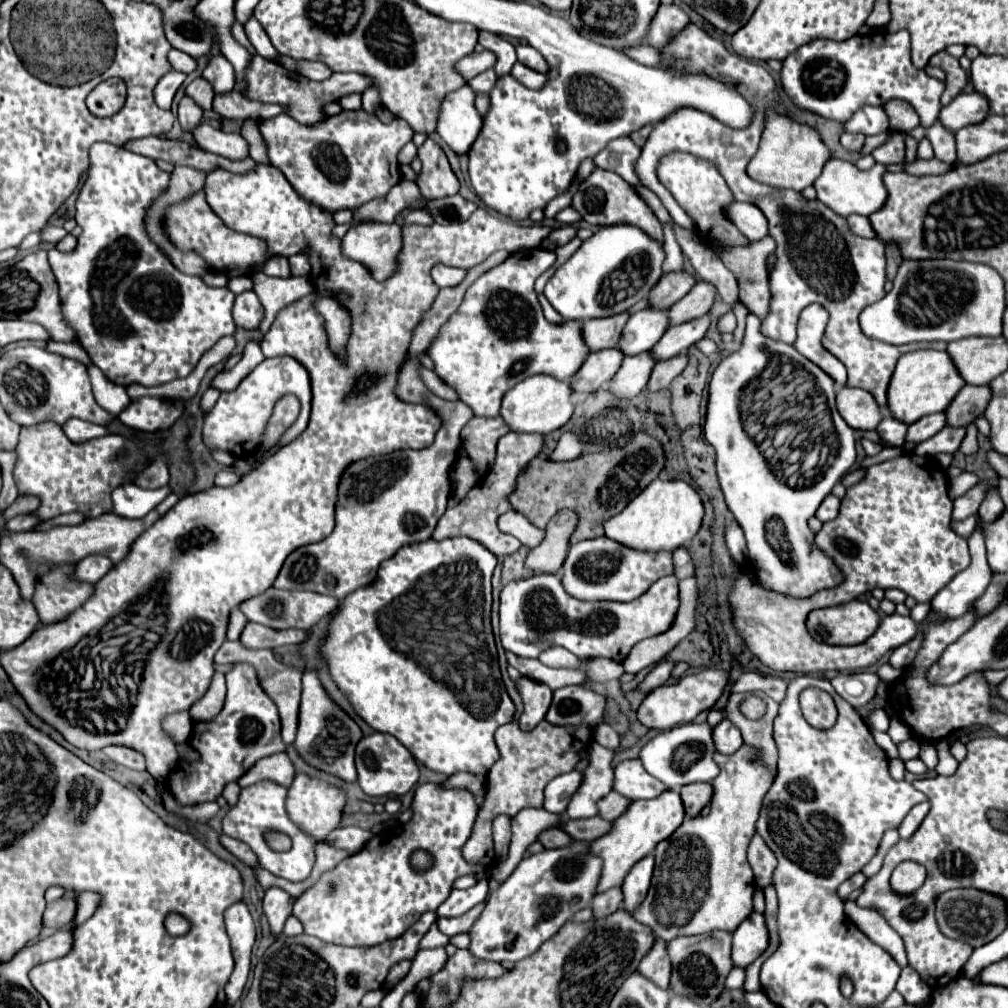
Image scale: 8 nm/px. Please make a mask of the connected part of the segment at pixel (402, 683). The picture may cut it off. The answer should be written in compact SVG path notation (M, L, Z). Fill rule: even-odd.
M452 537L444 541L426 539L424 543L408 543L408 547L402 547L392 559L386 559L380 565L374 583L356 589L342 601L338 613L328 627L328 637L322 643L322 655L328 661L328 669L338 687L348 695L356 713L374 731L394 735L404 747L408 747L408 751L412 751L412 755L420 763L444 775L452 775L458 771L474 775L488 773L500 757L494 743L494 731L500 725L510 723L514 717L514 703L506 695L500 677L496 645L490 627L490 577L496 563L496 555L482 547L482 543L476 543L468 537ZM382 605L394 605L394 609L386 613L382 621L382 631L386 639L380 631ZM434 645L450 647L450 653L454 657L460 657L454 663L454 669L448 671L448 677L454 685L450 687L452 691L442 681L434 681L422 667L412 663L412 659L418 659L424 653L434 653Z

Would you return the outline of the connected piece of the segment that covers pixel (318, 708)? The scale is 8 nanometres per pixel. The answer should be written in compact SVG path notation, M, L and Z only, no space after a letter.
M308 669L302 677L302 703L300 703L300 725L298 725L298 753L306 759L306 763L332 773L340 779L354 779L356 781L356 767L354 767L354 747L362 739L362 731L356 721L344 713L334 699L326 693L320 683L318 671Z

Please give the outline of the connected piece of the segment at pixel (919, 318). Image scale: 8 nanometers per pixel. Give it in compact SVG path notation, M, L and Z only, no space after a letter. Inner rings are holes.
M904 259L892 291L878 303L866 307L860 315L860 325L864 335L880 339L890 345L904 345L912 341L956 341L964 337L998 337L1002 335L1002 313L1006 309L1004 281L988 265L970 263L970 261L952 261L952 259Z

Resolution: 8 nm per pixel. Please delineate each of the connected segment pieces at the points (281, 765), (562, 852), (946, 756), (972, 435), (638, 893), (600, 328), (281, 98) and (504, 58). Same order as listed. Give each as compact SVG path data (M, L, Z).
M276 753L276 755L260 759L252 769L248 769L240 777L238 785L244 789L244 787L250 787L258 781L274 781L282 787L290 787L292 781L294 781L294 775L296 775L292 769L294 769L294 765L288 759L288 755L286 753Z
M576 841L566 849L546 849L518 863L512 875L490 893L480 919L470 927L468 951L480 961L516 963L548 941L572 915L590 907L600 879L602 861L590 855L588 845Z
M942 739L934 743L938 747L938 767L936 767L936 773L938 775L950 776L955 773L959 763L952 757L950 753L950 745L947 739Z
M974 423L967 426L966 435L960 445L959 450L965 455L972 455L978 450L977 434L978 430Z
M648 855L644 859L640 859L640 863L636 863L632 867L632 871L628 873L628 877L624 879L622 891L624 891L624 909L626 911L636 911L638 905L644 901L648 887L650 887L650 879L652 879L652 871L654 871L654 857Z
M624 311L620 315L608 317L608 319L588 319L588 321L584 321L584 341L590 347L590 351L616 347L628 317L630 317L630 313Z
M260 55L252 57L252 63L250 63L246 75L248 75L248 99L284 105L284 107L288 107L286 113L304 125L314 125L314 123L326 119L326 115L322 113L322 107L326 103L336 101L342 95L362 93L364 89L368 89L372 85L372 79L368 79L366 75L356 75L356 73L332 73L332 77L326 81L320 81L320 83L310 81L310 79L302 77L300 73L288 71L280 63L268 61Z
M480 31L480 41L478 41L484 49L492 51L496 55L496 75L508 75L512 71L512 65L516 63L516 51L514 45L508 43L504 37L488 33L488 31Z

